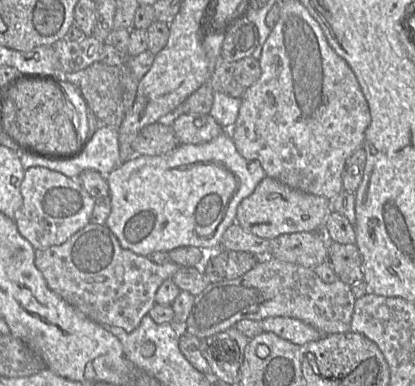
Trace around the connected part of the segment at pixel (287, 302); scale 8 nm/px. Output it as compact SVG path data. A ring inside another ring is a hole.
M272 257L263 258L262 262L236 279L211 282L195 296L181 329L202 339L234 327L244 319L262 321L268 317L290 317L311 325L322 336L350 331L356 300L351 286L340 280L326 284L313 269Z

